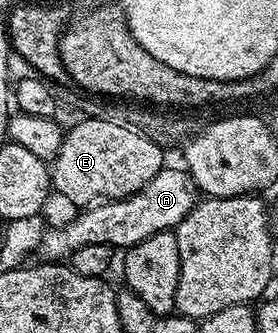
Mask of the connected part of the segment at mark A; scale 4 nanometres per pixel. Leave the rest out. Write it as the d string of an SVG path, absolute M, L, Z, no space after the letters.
M171 164L164 165L162 170L135 194L118 200L100 200L86 208L80 209L76 218L63 222L60 226L51 226L40 233L37 238L37 254L47 264L63 264L70 259L77 248L85 248L85 244L106 244L112 248L130 248L141 244L154 234L163 230L174 231L175 227L189 216L197 201L195 181L186 169L174 170Z

